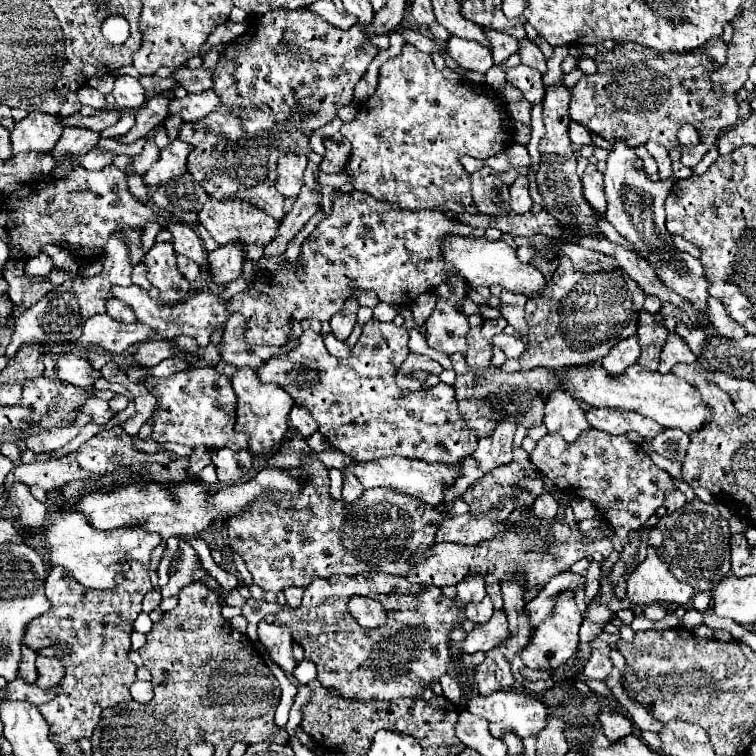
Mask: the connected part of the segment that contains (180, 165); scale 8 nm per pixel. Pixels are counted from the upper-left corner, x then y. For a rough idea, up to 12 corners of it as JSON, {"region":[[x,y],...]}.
{"region":[[174,139],[146,171],[144,185],[186,173],[192,147]]}

